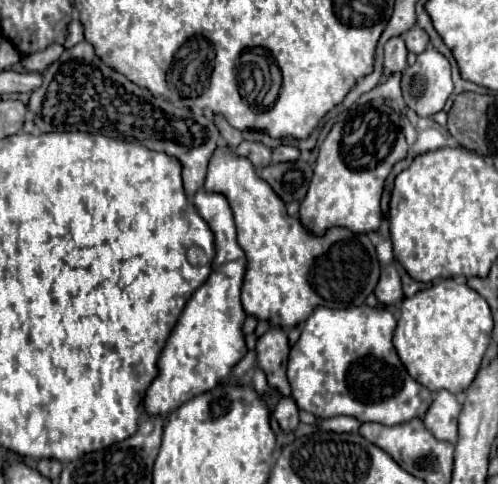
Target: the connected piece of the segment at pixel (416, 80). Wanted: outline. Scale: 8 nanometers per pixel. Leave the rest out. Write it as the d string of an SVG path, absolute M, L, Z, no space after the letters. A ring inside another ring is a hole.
M432 47L420 53L416 63L402 73L404 103L420 117L432 117L442 111L452 91L450 63Z

